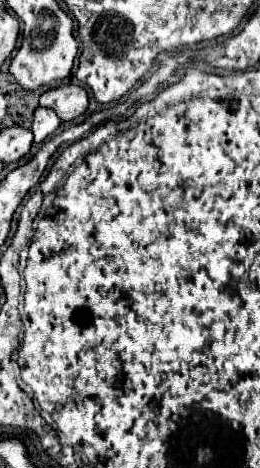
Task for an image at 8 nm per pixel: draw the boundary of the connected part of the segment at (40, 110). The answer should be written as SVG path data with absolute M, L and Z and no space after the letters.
M37 107L33 113L33 125L31 125L31 131L35 135L35 145L41 145L49 135L55 133L55 129L59 125L61 125L61 121L55 115L55 111L51 111L47 107Z

